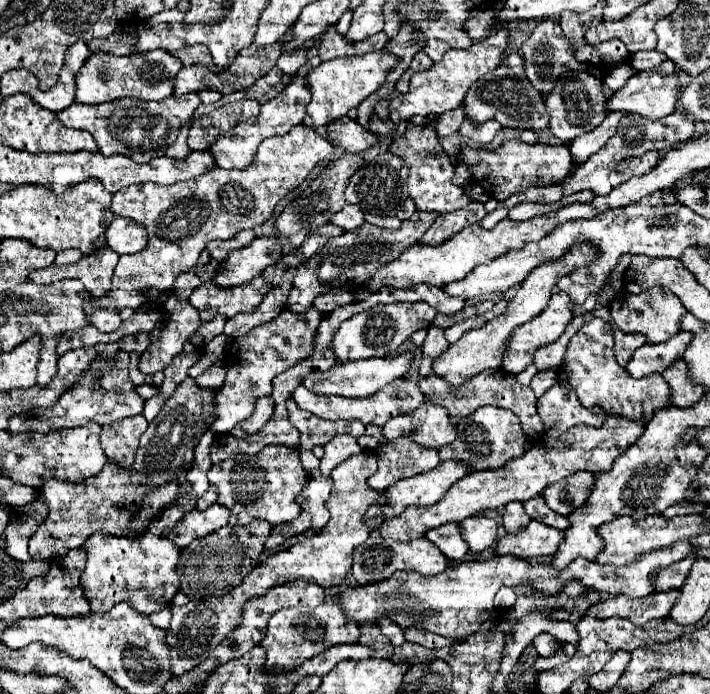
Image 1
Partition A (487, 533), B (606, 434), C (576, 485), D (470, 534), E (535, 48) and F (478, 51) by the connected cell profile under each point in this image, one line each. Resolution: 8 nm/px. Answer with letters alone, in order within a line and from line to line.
A D
B
C
E
F

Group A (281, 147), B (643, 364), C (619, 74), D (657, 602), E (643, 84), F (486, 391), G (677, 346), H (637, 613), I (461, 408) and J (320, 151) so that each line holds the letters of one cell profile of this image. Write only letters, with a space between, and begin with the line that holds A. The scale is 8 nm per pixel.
A J
B G
C
D H
E
F I

